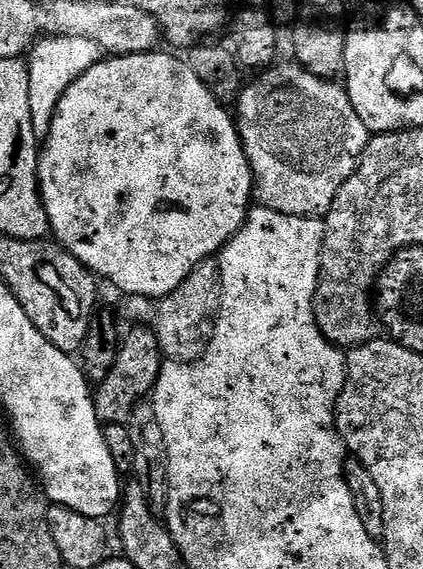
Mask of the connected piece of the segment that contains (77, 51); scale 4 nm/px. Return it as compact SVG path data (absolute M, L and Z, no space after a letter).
M46 36L38 39L27 56L29 65L29 81L31 82L31 110L38 137L49 135L49 127L53 121L55 110L67 94L69 87L77 81L91 66L103 59L101 47L87 38L74 36Z

